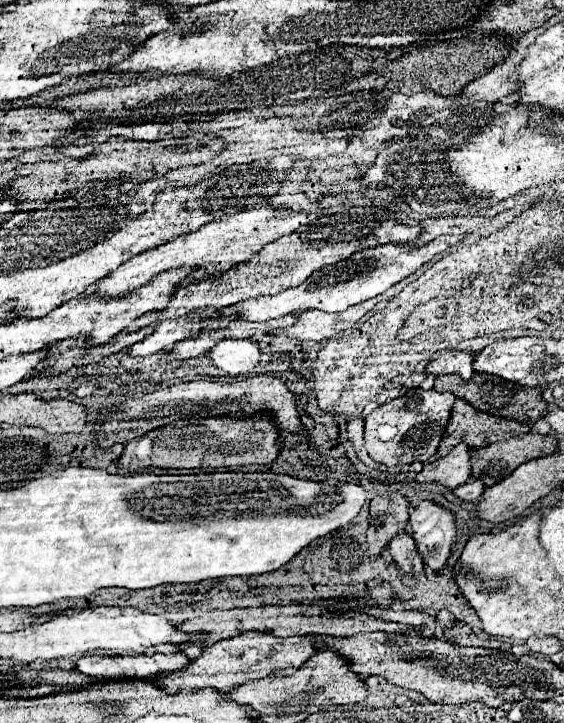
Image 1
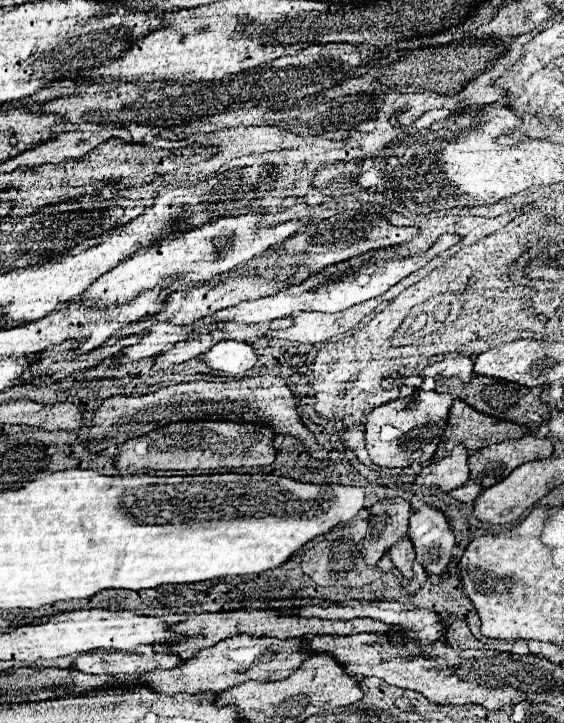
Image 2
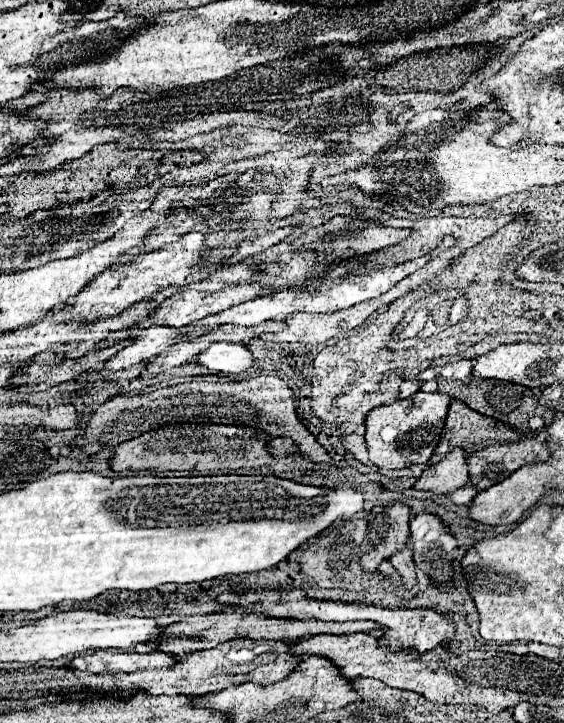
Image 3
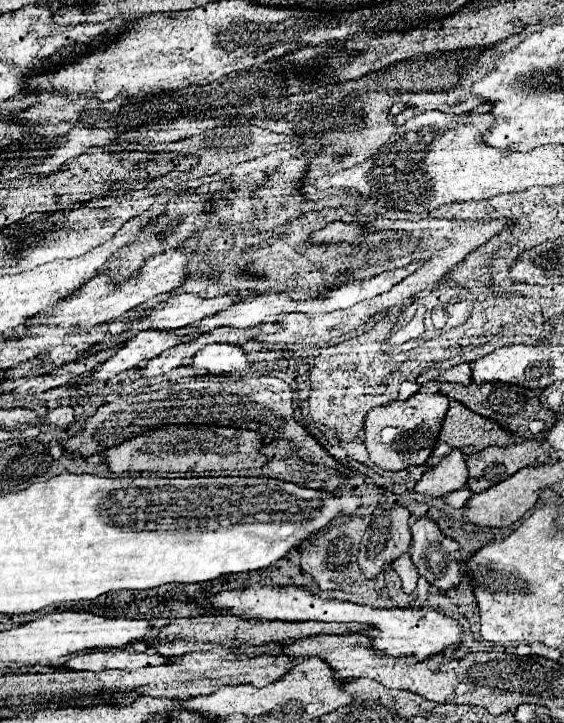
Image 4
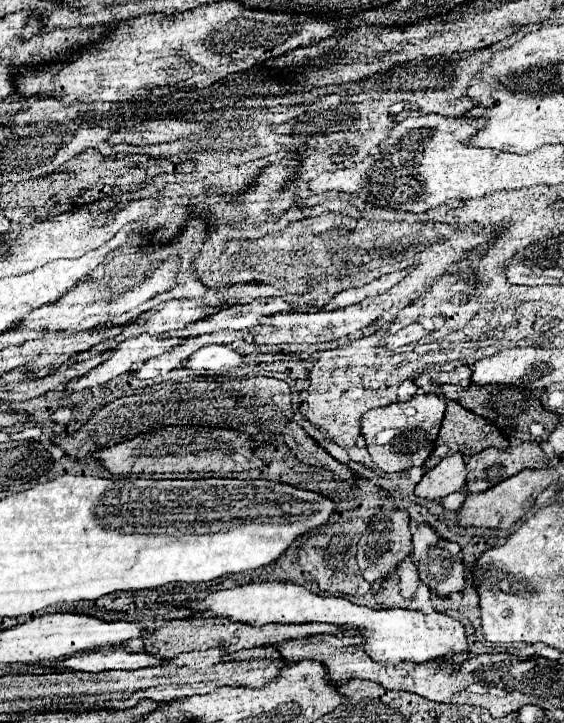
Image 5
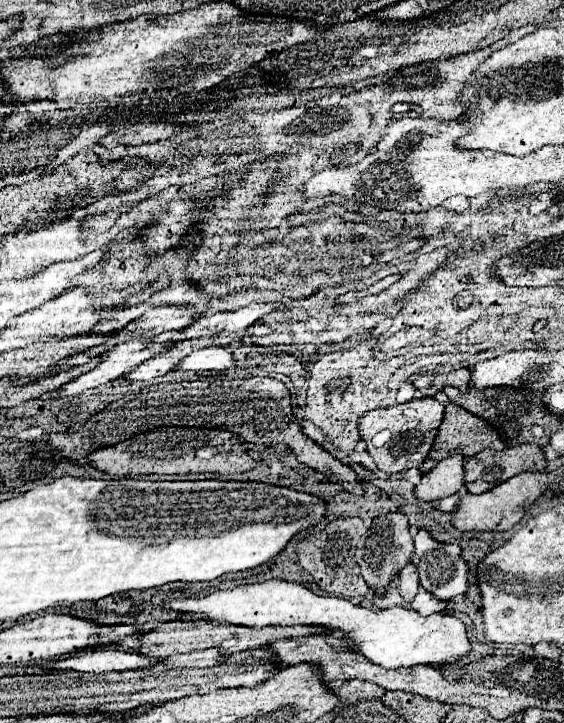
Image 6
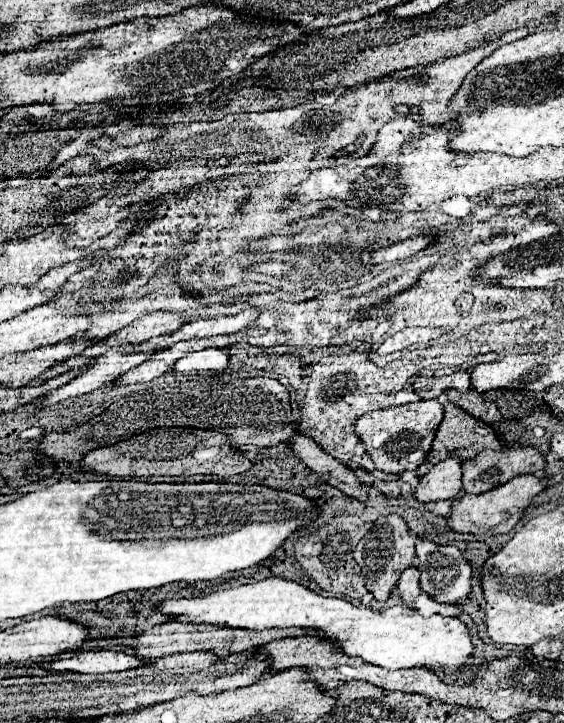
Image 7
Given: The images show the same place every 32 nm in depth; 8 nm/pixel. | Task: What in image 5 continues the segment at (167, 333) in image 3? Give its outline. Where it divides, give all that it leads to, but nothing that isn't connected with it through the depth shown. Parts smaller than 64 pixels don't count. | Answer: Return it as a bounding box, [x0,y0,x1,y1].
[64,332,180,390]

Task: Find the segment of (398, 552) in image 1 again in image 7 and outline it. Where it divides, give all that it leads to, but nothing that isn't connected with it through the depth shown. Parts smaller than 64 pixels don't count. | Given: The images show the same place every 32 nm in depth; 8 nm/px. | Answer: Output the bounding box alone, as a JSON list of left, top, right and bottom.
[398,566,420,608]

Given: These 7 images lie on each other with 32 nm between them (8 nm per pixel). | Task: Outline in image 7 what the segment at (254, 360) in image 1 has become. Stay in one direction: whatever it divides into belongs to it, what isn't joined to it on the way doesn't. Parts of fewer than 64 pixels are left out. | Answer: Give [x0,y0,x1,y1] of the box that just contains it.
[172,348,230,374]

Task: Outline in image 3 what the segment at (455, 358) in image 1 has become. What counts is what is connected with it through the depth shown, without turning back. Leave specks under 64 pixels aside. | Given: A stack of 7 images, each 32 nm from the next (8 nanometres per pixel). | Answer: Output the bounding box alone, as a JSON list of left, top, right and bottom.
[418,358,472,384]

